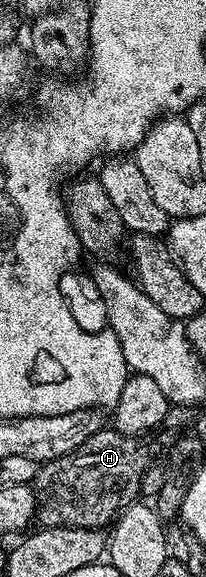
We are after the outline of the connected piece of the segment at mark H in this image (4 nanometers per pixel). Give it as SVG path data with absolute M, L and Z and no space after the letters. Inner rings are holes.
M105 427L70 455L43 462L34 482L39 524L98 530L111 526L141 496L141 481L150 464L149 458L144 458L144 443L144 437L127 437L115 428Z

